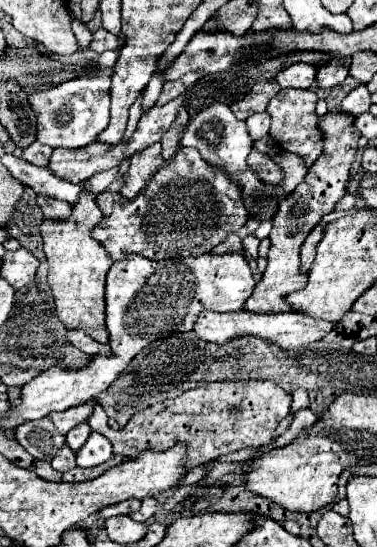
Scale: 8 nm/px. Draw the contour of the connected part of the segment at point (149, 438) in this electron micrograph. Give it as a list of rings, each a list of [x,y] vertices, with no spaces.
[[[220,381],[210,383],[208,387],[190,389],[176,399],[168,399],[138,411],[138,415],[134,415],[122,431],[110,429],[102,407],[94,409],[94,417],[90,417],[88,423],[94,431],[112,441],[114,453],[128,459],[136,459],[146,449],[164,451],[176,443],[184,443],[188,453],[186,469],[190,471],[222,455],[270,443],[274,429],[290,413],[290,403],[292,395],[272,381]]]

